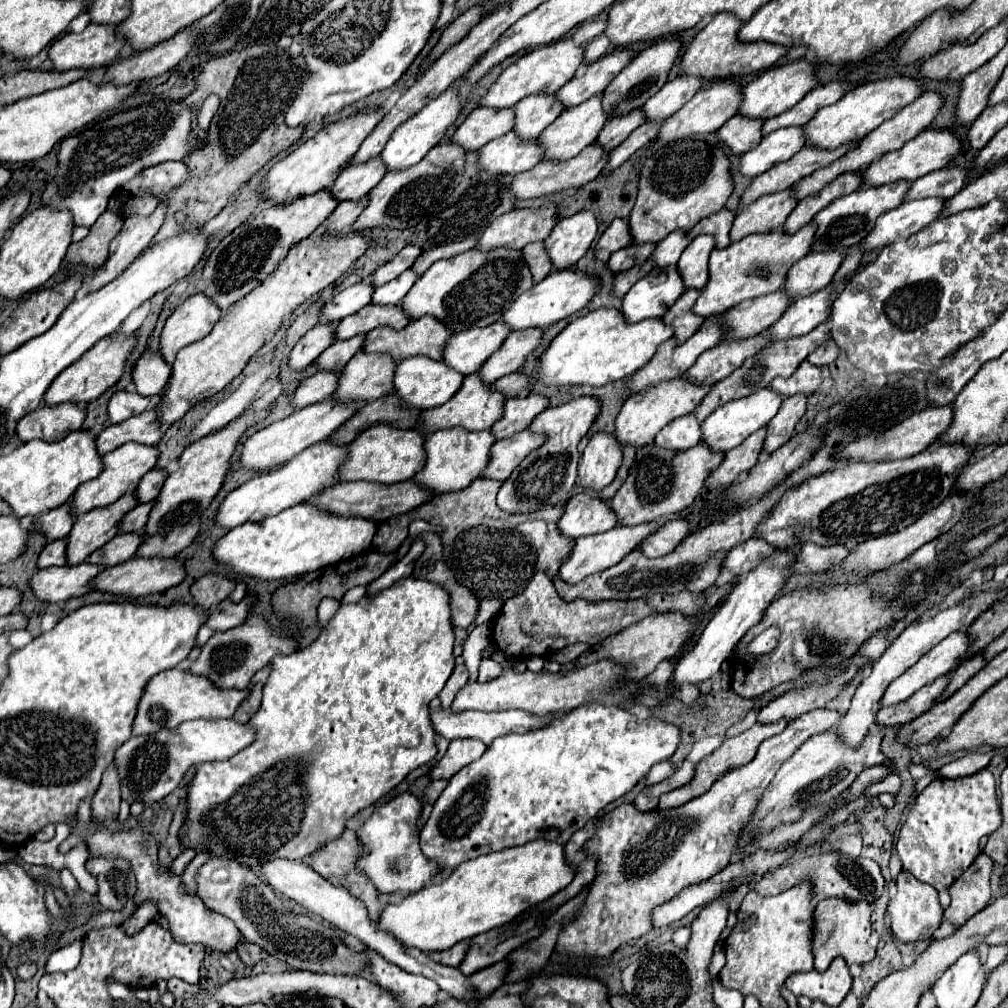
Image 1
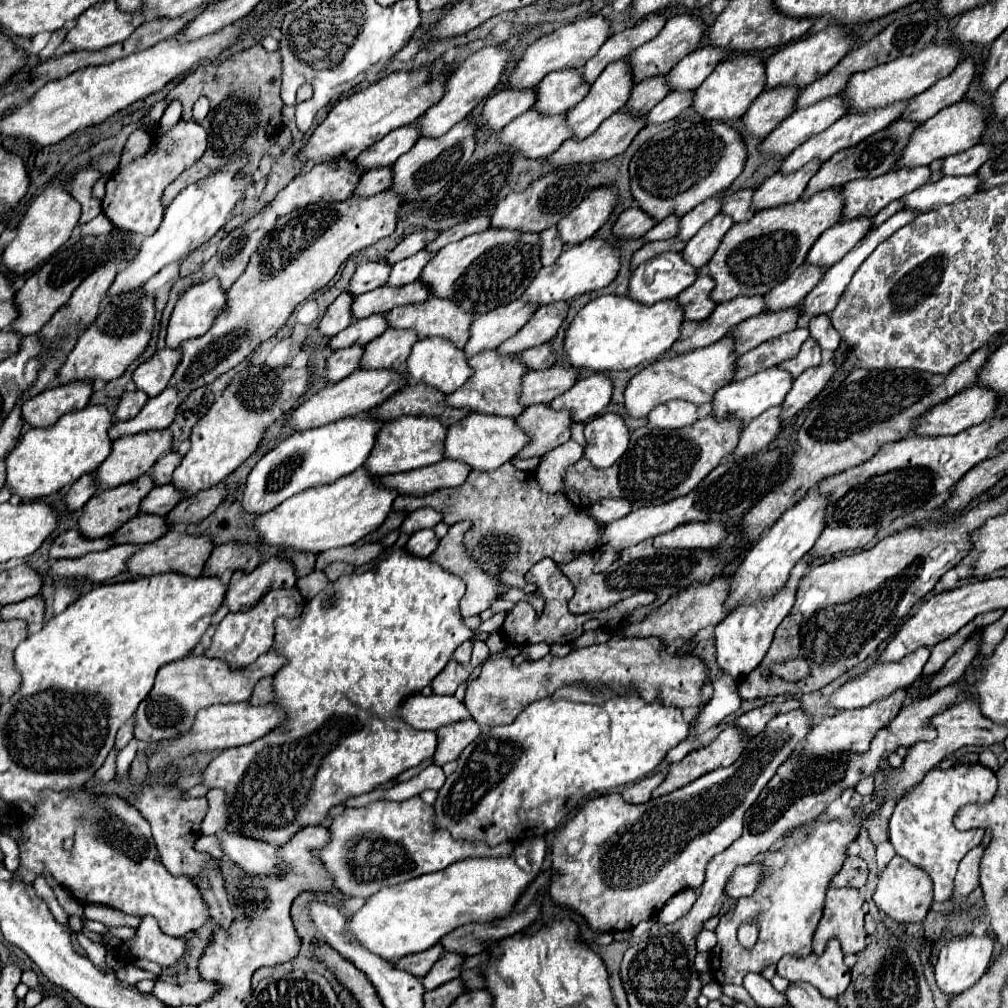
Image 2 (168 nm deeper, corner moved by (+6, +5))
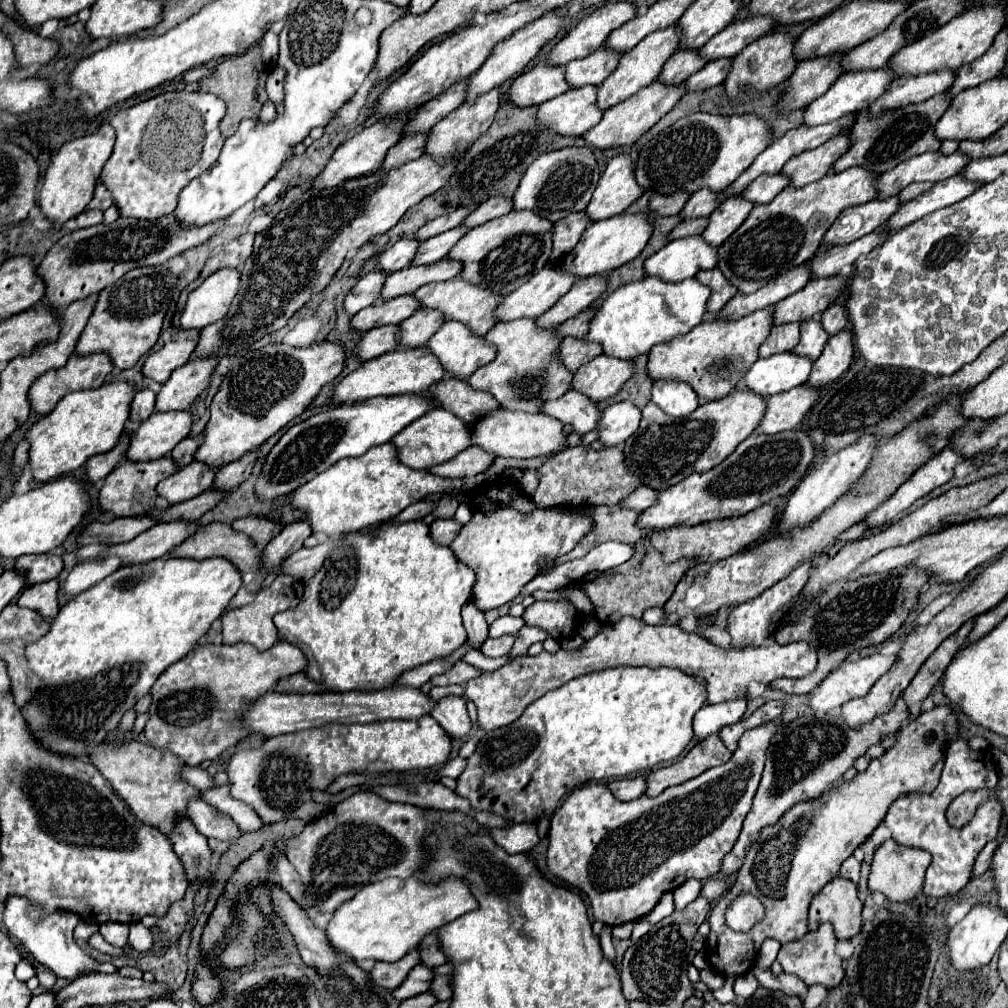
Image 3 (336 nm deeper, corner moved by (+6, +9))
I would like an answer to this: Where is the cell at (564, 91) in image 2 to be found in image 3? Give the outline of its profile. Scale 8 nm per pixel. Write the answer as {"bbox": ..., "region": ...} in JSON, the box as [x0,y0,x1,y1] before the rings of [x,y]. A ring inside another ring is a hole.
{"bbox":[567,48,621,88],"region":[[[599,48],[587,58],[573,60],[567,64],[567,82],[573,88],[581,88],[585,84],[601,84],[617,68],[621,56],[621,52]]]}

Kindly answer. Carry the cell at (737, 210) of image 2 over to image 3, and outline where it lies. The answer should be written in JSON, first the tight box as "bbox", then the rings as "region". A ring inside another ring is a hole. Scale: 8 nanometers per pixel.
{"bbox":[741,172,789,204],"region":[[[781,172],[771,174],[771,176],[763,174],[757,180],[753,180],[741,196],[755,204],[765,204],[765,202],[771,202],[787,184],[789,184],[789,178]]]}

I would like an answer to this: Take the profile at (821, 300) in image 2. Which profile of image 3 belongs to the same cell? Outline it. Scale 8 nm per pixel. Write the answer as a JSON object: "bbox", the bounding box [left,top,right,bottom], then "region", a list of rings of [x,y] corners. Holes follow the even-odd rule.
{"bbox":[885,176,983,230],"region":[[[957,176],[933,184],[931,190],[919,194],[917,198],[905,202],[897,214],[891,216],[891,220],[885,224],[887,230],[899,230],[935,210],[947,208],[975,192],[975,188],[981,188],[983,184],[969,184],[969,180],[957,180]]]}

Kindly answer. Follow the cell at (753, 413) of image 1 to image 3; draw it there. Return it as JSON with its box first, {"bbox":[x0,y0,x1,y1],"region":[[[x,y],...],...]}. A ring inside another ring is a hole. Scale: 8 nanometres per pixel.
{"bbox":[739,352,813,396],"region":[[[795,352],[773,354],[769,358],[759,358],[739,382],[739,388],[747,386],[761,396],[787,392],[793,386],[805,384],[809,380],[811,368],[813,362],[807,356],[797,356]]]}

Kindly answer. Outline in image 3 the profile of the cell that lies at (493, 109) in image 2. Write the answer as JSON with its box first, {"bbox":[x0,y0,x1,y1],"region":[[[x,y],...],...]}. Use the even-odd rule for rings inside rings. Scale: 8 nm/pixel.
{"bbox":[509,64,569,108],"region":[[[537,64],[529,72],[513,80],[509,90],[509,102],[521,108],[543,104],[545,100],[551,100],[567,90],[569,86],[565,84],[565,68],[551,64]]]}

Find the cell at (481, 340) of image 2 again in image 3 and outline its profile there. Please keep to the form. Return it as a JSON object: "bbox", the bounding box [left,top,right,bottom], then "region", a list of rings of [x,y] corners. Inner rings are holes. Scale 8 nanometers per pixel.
{"bbox":[497,262,575,322],"region":[[[549,262],[537,276],[527,280],[521,288],[507,294],[497,308],[497,320],[509,322],[523,316],[545,314],[561,296],[573,288],[575,280],[569,272],[561,272],[555,262]]]}

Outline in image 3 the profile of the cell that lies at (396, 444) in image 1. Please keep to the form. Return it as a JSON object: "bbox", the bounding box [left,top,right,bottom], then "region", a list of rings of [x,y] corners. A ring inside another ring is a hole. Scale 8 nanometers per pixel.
{"bbox":[391,408,471,470],"region":[[[433,408],[419,420],[411,422],[407,428],[403,428],[391,442],[397,446],[399,460],[415,470],[421,470],[423,466],[437,466],[451,458],[455,458],[459,452],[469,448],[471,440],[471,426],[465,424],[459,416],[451,414],[445,408]]]}

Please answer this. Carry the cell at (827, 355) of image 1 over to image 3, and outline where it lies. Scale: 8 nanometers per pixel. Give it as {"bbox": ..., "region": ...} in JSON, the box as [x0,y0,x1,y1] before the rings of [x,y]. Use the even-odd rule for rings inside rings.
{"bbox":[821,302,849,336],"region":[[[835,302],[831,304],[823,314],[821,314],[821,324],[823,328],[833,336],[837,330],[843,330],[847,326],[849,318],[847,318],[847,310],[845,310],[845,304],[841,302]]]}

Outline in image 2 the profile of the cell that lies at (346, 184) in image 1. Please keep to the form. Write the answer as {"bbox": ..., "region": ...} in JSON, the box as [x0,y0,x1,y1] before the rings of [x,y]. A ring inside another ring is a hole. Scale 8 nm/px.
{"bbox":[353,124,419,172],"region":[[[413,124],[401,126],[397,130],[391,130],[383,140],[375,142],[365,152],[361,152],[353,162],[357,166],[361,166],[365,172],[373,170],[373,168],[381,168],[381,166],[391,166],[391,164],[395,164],[395,160],[401,154],[405,154],[413,148],[417,138],[419,138],[419,134]]]}

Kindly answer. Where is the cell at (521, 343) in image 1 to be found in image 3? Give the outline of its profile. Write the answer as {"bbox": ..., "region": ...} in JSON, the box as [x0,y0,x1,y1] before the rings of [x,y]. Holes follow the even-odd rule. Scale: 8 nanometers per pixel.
{"bbox":[537,274,607,328],"region":[[[607,274],[605,276],[587,276],[585,280],[577,280],[575,286],[543,316],[539,316],[537,326],[555,328],[565,320],[577,316],[581,310],[589,308],[599,296],[607,290]]]}

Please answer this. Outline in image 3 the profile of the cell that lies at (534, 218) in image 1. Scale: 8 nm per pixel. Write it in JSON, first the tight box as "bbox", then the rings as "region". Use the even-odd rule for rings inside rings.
{"bbox":[513,146,599,224],"region":[[[571,146],[571,148],[561,148],[555,152],[541,154],[525,172],[517,192],[513,194],[513,204],[515,210],[533,210],[541,218],[551,220],[553,224],[573,212],[585,210],[593,190],[599,180],[599,168],[597,160],[587,146]]]}

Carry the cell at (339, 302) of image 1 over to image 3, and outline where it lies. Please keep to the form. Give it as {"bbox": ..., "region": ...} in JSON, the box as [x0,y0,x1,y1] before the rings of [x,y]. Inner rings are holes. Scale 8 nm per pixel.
{"bbox":[377,238,419,272],"region":[[[401,238],[391,248],[387,248],[383,254],[379,254],[377,270],[397,272],[397,270],[409,266],[413,256],[415,256],[415,252],[417,252],[417,248],[419,248],[419,240],[415,240],[415,238]]]}

